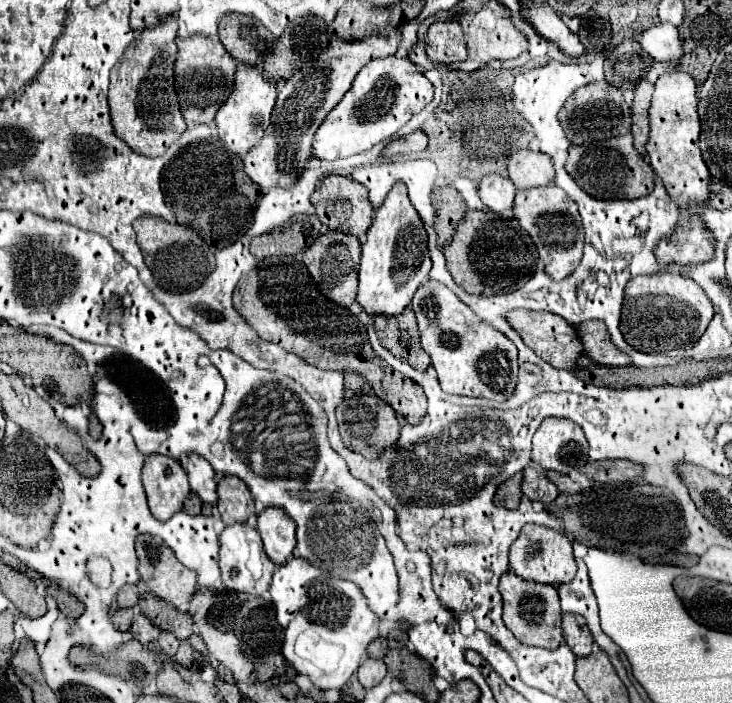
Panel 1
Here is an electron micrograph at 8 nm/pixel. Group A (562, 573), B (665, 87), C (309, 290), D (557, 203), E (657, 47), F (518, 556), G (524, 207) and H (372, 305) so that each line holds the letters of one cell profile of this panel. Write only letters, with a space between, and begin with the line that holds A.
A F
B
C
D G
E
H

